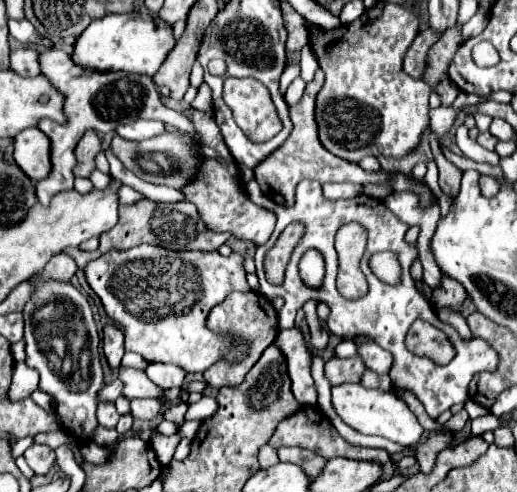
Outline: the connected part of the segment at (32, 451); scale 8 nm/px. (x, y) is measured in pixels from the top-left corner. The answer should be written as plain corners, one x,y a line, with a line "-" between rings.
33,444
31,448
25,450
23,458
27,460
29,468
37,476
43,476
43,474
47,474
51,470
51,466
55,462
55,452
49,446
37,446
37,444

